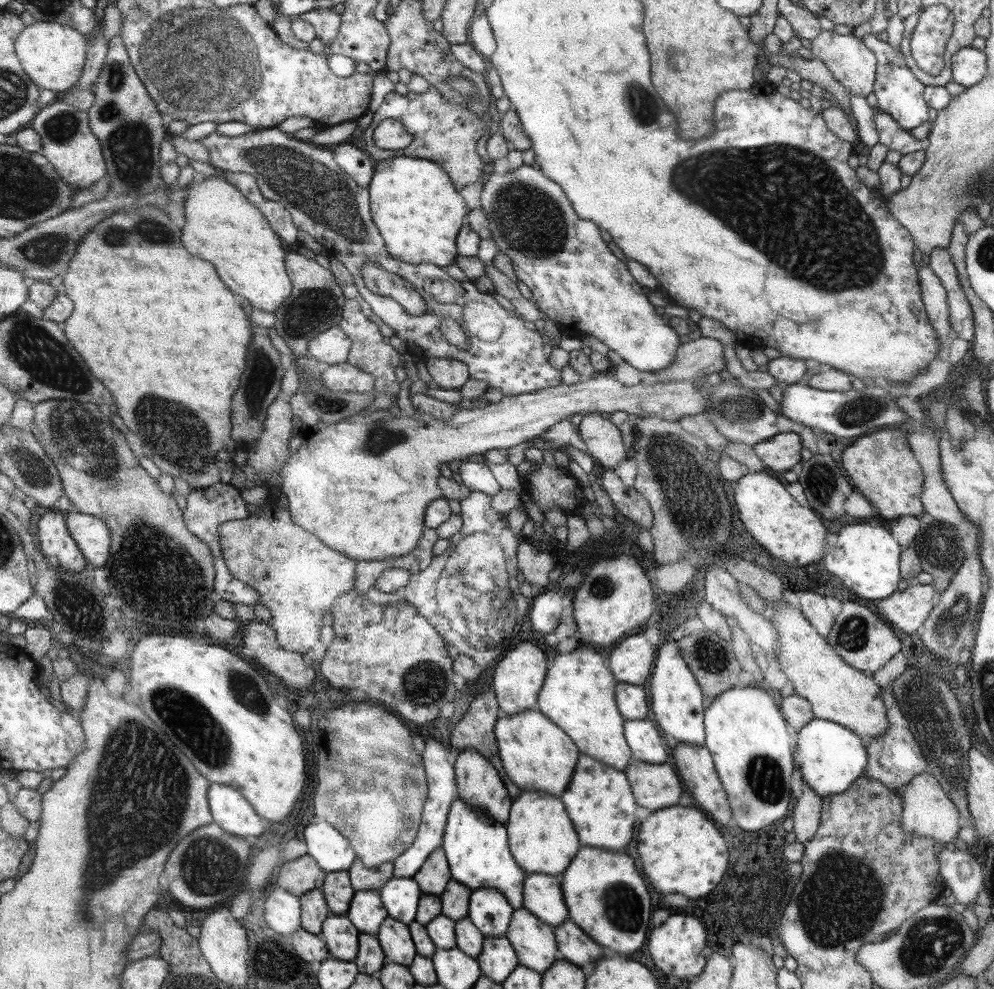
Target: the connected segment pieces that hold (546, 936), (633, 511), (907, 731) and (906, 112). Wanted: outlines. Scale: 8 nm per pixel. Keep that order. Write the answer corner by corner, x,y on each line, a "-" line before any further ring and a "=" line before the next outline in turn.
522,906
513,912
503,935
518,955
518,964
535,972
545,972
555,960
555,941
551,926
=
600,469
595,478
614,504
617,514
635,520
639,528
650,530
652,527
650,506
633,487
625,486
612,469
=
885,687
881,688
882,703
886,707
887,728
883,736
871,738
866,746
868,763
864,775
878,780
891,789
901,790
920,772
927,770
926,757
922,755
918,742
914,740
913,732
909,727
909,721
902,710
897,706
898,702
894,694
=
873,33
863,35
860,40
876,58
876,73
872,88
876,98
876,111
889,114
889,117
905,131
911,131
922,122
927,122
928,106
922,95
925,86
909,71
900,50
894,49
890,44
887,44
887,41
877,39

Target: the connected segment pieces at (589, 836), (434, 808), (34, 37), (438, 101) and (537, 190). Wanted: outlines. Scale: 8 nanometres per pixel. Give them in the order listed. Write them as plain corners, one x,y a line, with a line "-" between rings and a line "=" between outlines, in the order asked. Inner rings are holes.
579,756
573,778
559,797
563,804
567,804
571,820
575,820
575,832
579,832
579,840
583,840
583,846
615,850
625,846
633,836
631,830
637,804
631,796
625,775
622,770
603,764
593,757
=
429,740
422,755
428,778
428,799
425,801
422,823
416,841
395,861
394,876
397,878
414,878
426,863
429,855
442,846
453,801
460,796
459,788
457,788
456,766
451,766
451,762
447,760
447,748
437,740
=
37,21
26,27
16,42
16,51
23,68
41,89
55,92
58,96
71,91
79,82
87,64
88,49
92,37
84,35
72,26
58,22
=
430,86
424,93
408,92
406,95
393,91
387,95
379,107
368,129
361,133
366,143
366,153
373,161
383,161
399,156
423,158
434,161
446,169
451,181
460,191
481,180
485,162
477,154
477,142
485,134
485,121
466,104
451,102
436,86
-
387,119
401,120
409,134
413,134
413,143
404,150
384,150
375,145
374,133
381,122
=
522,165
519,168
508,170
505,173
490,173
490,176
483,188
483,194
481,196
481,206
487,215
487,218
491,221
491,238
494,245
497,247
497,251
501,252
509,258
511,261
512,272
519,282
523,282
525,286
531,291
532,298
535,299
536,307
546,315
546,317
556,324
557,330
569,338
579,338
582,334
590,334
593,338
597,338
599,342
603,342
607,346
608,350
613,350
615,354
618,354
627,364
633,366
639,371
653,372
660,371
667,365
672,363
674,359
675,351
677,351
679,344
678,333
667,324
667,320
663,320
663,316
659,314
659,308
655,308
655,304
651,304
651,296
647,296
647,287
639,284
638,281
630,275
629,269
623,263
623,260
619,260
619,256
615,256
615,252
611,252
611,244
607,244
607,240
603,240
603,230
599,226
595,226
593,222
585,222
578,216
575,216
575,212
571,210
565,194
561,192
561,188
551,181
541,169
535,170
530,165

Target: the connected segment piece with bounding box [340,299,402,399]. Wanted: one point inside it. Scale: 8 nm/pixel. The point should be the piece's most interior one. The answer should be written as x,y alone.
368,352

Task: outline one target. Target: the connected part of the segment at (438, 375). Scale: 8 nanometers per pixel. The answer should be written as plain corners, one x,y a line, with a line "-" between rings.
431,358
426,360
433,382
445,390
460,390
470,382
470,366
460,360

